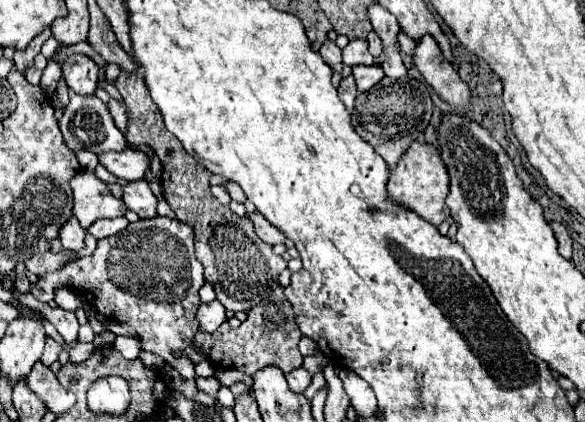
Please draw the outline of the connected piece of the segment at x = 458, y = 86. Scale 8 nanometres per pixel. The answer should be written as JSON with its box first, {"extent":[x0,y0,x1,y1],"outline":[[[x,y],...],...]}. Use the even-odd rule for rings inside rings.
{"extent":[414,37,470,113],"outline":[[[422,37],[414,51],[414,65],[424,75],[426,83],[446,101],[452,113],[470,113],[470,89],[458,77],[456,69],[444,59],[438,43],[432,37]]]}

